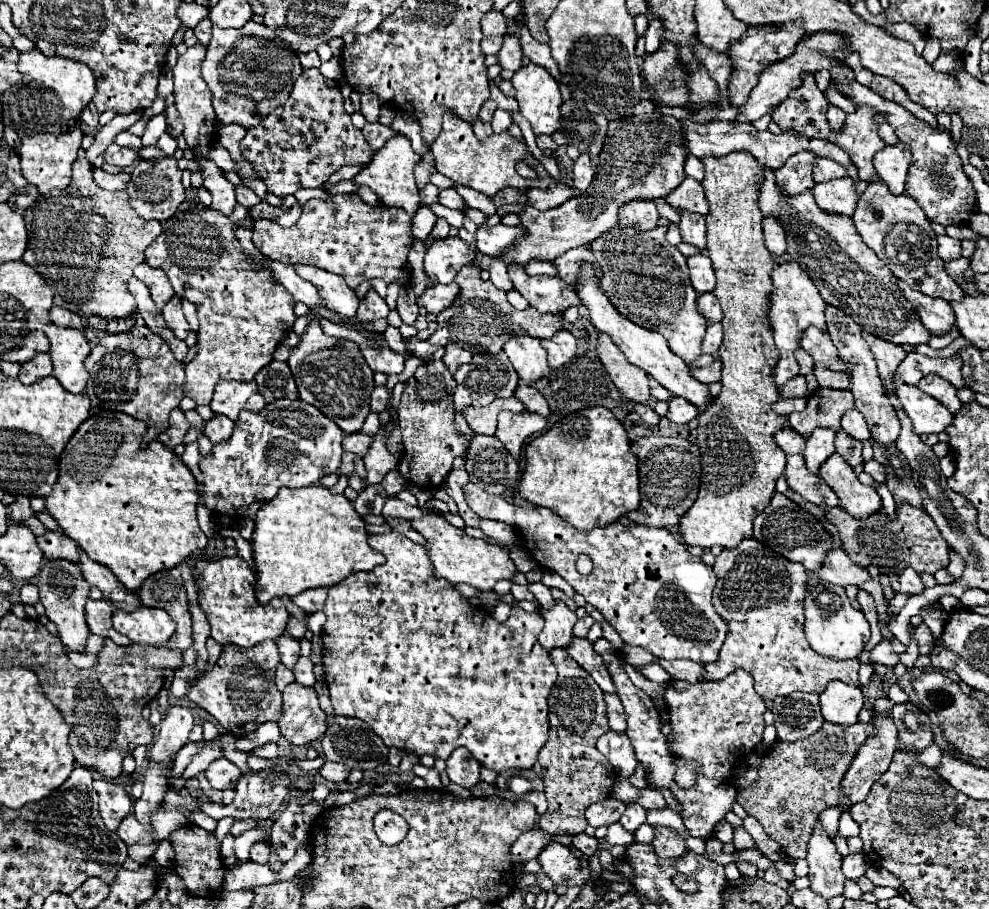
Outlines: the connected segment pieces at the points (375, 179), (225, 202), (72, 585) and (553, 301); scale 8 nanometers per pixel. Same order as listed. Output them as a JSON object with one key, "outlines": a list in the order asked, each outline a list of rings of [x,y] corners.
{"outlines":[[[[396,134],[394,138],[390,138],[376,154],[374,158],[368,162],[366,168],[362,168],[354,180],[342,180],[338,182],[338,192],[354,192],[360,184],[370,186],[380,202],[384,206],[396,206],[396,208],[404,208],[408,214],[416,214],[416,210],[420,208],[420,198],[418,198],[418,188],[414,184],[414,166],[420,162],[420,154],[416,154],[410,146],[410,140],[402,134]]],[[[198,158],[198,162],[204,168],[204,172],[202,172],[204,188],[212,194],[210,208],[226,214],[228,218],[234,218],[234,222],[248,218],[250,216],[250,208],[244,208],[244,206],[240,206],[236,202],[234,186],[224,178],[224,172],[214,162],[208,162],[206,158]]],[[[48,560],[40,570],[38,588],[40,588],[40,602],[46,608],[46,616],[50,618],[50,622],[56,624],[62,644],[70,652],[82,654],[86,648],[86,640],[90,636],[90,630],[88,630],[86,620],[84,620],[84,604],[88,600],[88,588],[90,586],[84,580],[78,564],[62,562],[62,560],[54,560],[54,562]]],[[[510,266],[510,278],[514,280],[514,288],[530,302],[530,306],[534,306],[538,312],[544,314],[564,314],[570,306],[582,306],[582,300],[578,298],[574,286],[566,284],[562,278],[558,276],[528,276],[520,266]]]]}

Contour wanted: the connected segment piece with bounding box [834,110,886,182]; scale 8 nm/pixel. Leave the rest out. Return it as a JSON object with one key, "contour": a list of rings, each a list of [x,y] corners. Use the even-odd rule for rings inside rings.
{"contour":[[[856,110],[848,114],[846,124],[836,134],[836,146],[840,146],[858,168],[858,178],[864,182],[872,182],[876,178],[876,170],[872,166],[872,158],[882,146],[882,138],[878,136],[878,126],[872,122],[874,110]]]}

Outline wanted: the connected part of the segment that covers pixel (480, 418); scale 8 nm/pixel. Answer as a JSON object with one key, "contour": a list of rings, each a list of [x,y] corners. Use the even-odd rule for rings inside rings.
{"contour":[[[516,396],[510,398],[498,398],[492,404],[480,408],[480,406],[468,406],[462,410],[468,426],[472,428],[474,434],[494,434],[496,432],[496,416],[502,410],[510,410],[510,412],[522,412],[524,404],[518,402]]]}

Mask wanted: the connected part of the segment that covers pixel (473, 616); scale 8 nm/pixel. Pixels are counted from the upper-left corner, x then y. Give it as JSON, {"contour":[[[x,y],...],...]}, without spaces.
{"contour":[[[394,530],[386,532],[386,534],[370,534],[368,544],[370,544],[370,548],[384,554],[386,562],[382,566],[376,566],[370,574],[366,574],[366,572],[352,574],[350,578],[342,580],[338,586],[330,586],[328,600],[324,606],[324,614],[326,614],[326,626],[322,632],[322,646],[324,646],[322,656],[324,656],[324,668],[326,668],[324,678],[326,678],[326,686],[330,692],[330,702],[334,706],[334,712],[336,712],[336,708],[344,708],[346,716],[362,718],[372,728],[372,732],[384,740],[386,746],[392,746],[392,748],[398,748],[404,752],[412,752],[416,756],[430,754],[434,758],[446,760],[454,748],[464,746],[484,768],[490,768],[496,772],[514,770],[514,768],[532,768],[538,758],[540,748],[548,740],[548,694],[558,676],[554,670],[554,664],[550,662],[550,654],[538,642],[538,634],[542,632],[542,616],[538,612],[530,614],[518,606],[512,606],[508,620],[500,624],[484,608],[480,608],[480,610],[474,608],[468,602],[468,598],[464,598],[454,588],[454,584],[434,578],[434,574],[430,570],[430,560],[426,558],[426,552],[424,552],[424,546],[410,542],[406,536],[402,536]]]}

